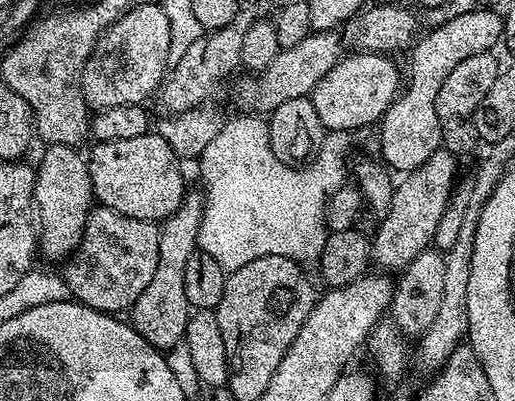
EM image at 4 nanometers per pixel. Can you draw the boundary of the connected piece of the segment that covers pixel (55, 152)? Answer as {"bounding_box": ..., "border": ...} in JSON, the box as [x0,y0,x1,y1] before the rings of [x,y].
{"bounding_box":[34,144,93,260],"border":[[[50,144],[35,173],[34,210],[37,212],[37,247],[47,259],[66,260],[85,233],[85,221],[93,206],[91,168],[82,150]]]}

